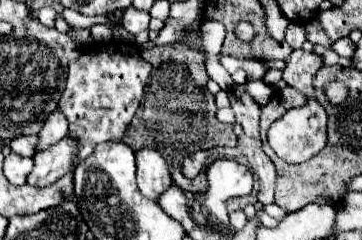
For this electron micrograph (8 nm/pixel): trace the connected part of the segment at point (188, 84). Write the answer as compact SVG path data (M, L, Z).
M178 41L170 45L156 45L154 49L144 51L144 55L154 67L152 79L146 85L146 95L134 119L126 127L122 141L134 151L140 151L144 147L158 149L168 161L172 181L184 191L202 193L206 189L206 175L200 175L194 179L186 179L184 175L180 175L182 155L178 151L192 151L192 147L202 149L202 143L206 143L206 147L212 147L212 145L234 147L236 145L236 135L230 129L228 131L224 129L232 125L222 125L214 115L216 103L214 103L214 95L206 89L206 81L210 77L204 67L204 55L186 41Z

